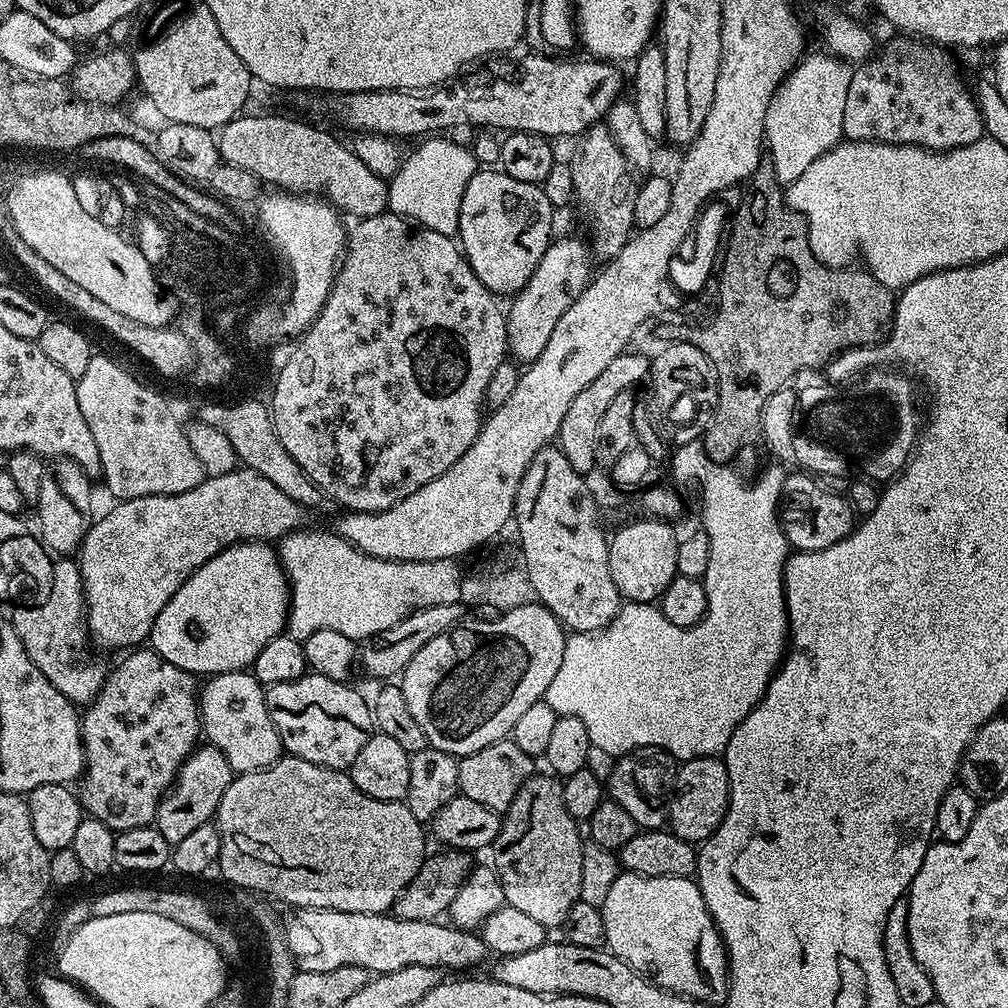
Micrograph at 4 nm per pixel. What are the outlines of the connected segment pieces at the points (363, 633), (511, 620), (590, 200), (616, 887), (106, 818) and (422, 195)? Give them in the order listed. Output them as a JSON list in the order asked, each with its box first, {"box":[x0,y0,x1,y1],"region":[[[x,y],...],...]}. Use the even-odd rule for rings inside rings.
[{"box":[278,527,462,642],"region":[[[301,527],[288,532],[278,541],[278,555],[284,573],[288,575],[290,607],[288,610],[287,635],[303,641],[317,630],[338,630],[346,638],[357,642],[371,641],[372,637],[390,630],[398,622],[405,620],[412,612],[426,606],[459,604],[462,572],[456,560],[438,558],[426,562],[413,560],[383,560],[374,558],[358,550],[350,542],[340,537],[339,532],[324,528]]]},{"box":[399,602,566,757],"region":[[[531,602],[497,615],[494,620],[477,619],[469,628],[457,626],[438,638],[430,638],[406,665],[399,681],[406,694],[406,706],[414,714],[414,722],[422,726],[431,747],[454,757],[469,756],[511,733],[514,722],[534,702],[544,699],[554,679],[562,654],[566,629],[549,608]]]},{"box":[570,122,638,262],"region":[[[601,122],[593,128],[587,128],[580,133],[575,144],[576,149],[570,157],[576,187],[574,200],[577,205],[580,203],[588,219],[588,228],[592,231],[591,255],[597,261],[607,262],[613,260],[634,235],[634,198],[638,180],[635,180],[637,177],[629,168],[624,152],[614,142],[607,123]]]},{"box":[602,871,728,1006],"region":[[[621,871],[610,886],[602,911],[606,922],[607,951],[626,962],[626,966],[641,972],[658,986],[677,992],[679,996],[694,998],[710,1006],[723,1005],[727,1001],[728,953],[724,951],[724,940],[720,937],[695,879],[639,876]]]},{"box":[78,647,202,834],"region":[[[151,647],[129,652],[117,668],[111,669],[96,699],[82,712],[85,766],[78,784],[80,803],[91,819],[106,822],[117,834],[149,827],[155,821],[160,800],[175,782],[186,758],[196,751],[196,739],[202,736],[197,677],[174,666],[174,662],[166,662]]]},{"box":[388,134,478,237],"region":[[[440,134],[423,139],[420,146],[420,172],[401,170],[388,184],[388,208],[421,228],[438,230],[438,234],[455,237],[460,231],[462,196],[478,170],[476,156],[456,140],[443,140]]]}]

